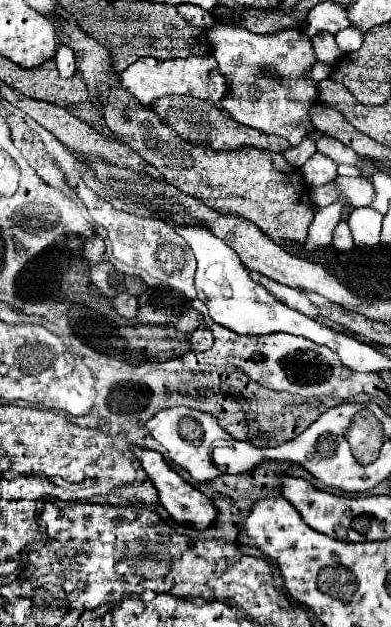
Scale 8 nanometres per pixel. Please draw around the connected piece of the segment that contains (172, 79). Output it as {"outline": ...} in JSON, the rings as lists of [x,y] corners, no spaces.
{"outline":[[[191,55],[187,59],[159,61],[155,57],[141,57],[121,73],[121,85],[129,89],[143,105],[153,105],[163,95],[191,95],[197,99],[221,101],[227,95],[227,79],[221,75],[213,55]]]}

